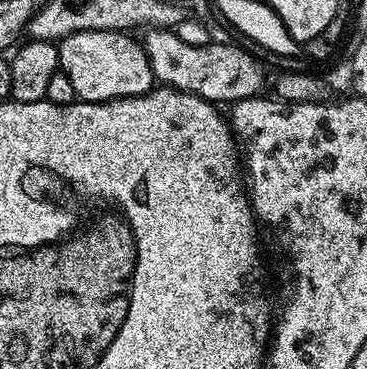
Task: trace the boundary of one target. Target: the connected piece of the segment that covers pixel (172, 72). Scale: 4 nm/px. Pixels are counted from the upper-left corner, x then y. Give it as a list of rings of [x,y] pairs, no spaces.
[[[152,28],[144,31],[143,45],[145,54],[149,57],[149,63],[153,69],[154,79],[162,86],[169,86],[172,90],[182,90],[188,94],[199,96],[203,100],[214,104],[232,104],[243,100],[244,98],[255,98],[266,89],[267,78],[265,82],[265,70],[248,54],[245,50],[240,50],[237,46],[228,46],[225,42],[211,40],[202,46],[187,44],[179,40],[179,36],[173,30],[154,30]]]

